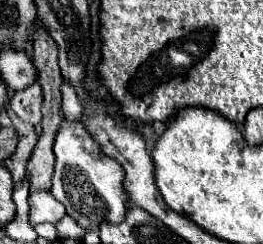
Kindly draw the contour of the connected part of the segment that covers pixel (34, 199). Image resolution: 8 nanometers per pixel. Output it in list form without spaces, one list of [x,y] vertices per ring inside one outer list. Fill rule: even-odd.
[[[39,191],[29,195],[29,205],[31,205],[31,225],[37,223],[59,223],[65,217],[65,207],[47,191]]]

